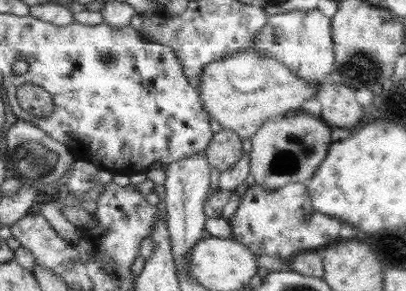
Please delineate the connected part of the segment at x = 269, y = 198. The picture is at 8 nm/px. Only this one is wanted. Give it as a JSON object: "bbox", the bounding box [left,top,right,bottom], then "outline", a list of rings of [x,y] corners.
{"bbox":[230,182,345,260],"outline":[[[255,182],[248,187],[230,219],[232,240],[249,247],[257,256],[271,255],[290,260],[299,250],[327,248],[331,242],[341,238],[345,221],[315,209],[311,191],[305,183],[289,183],[281,189],[271,191]]]}

